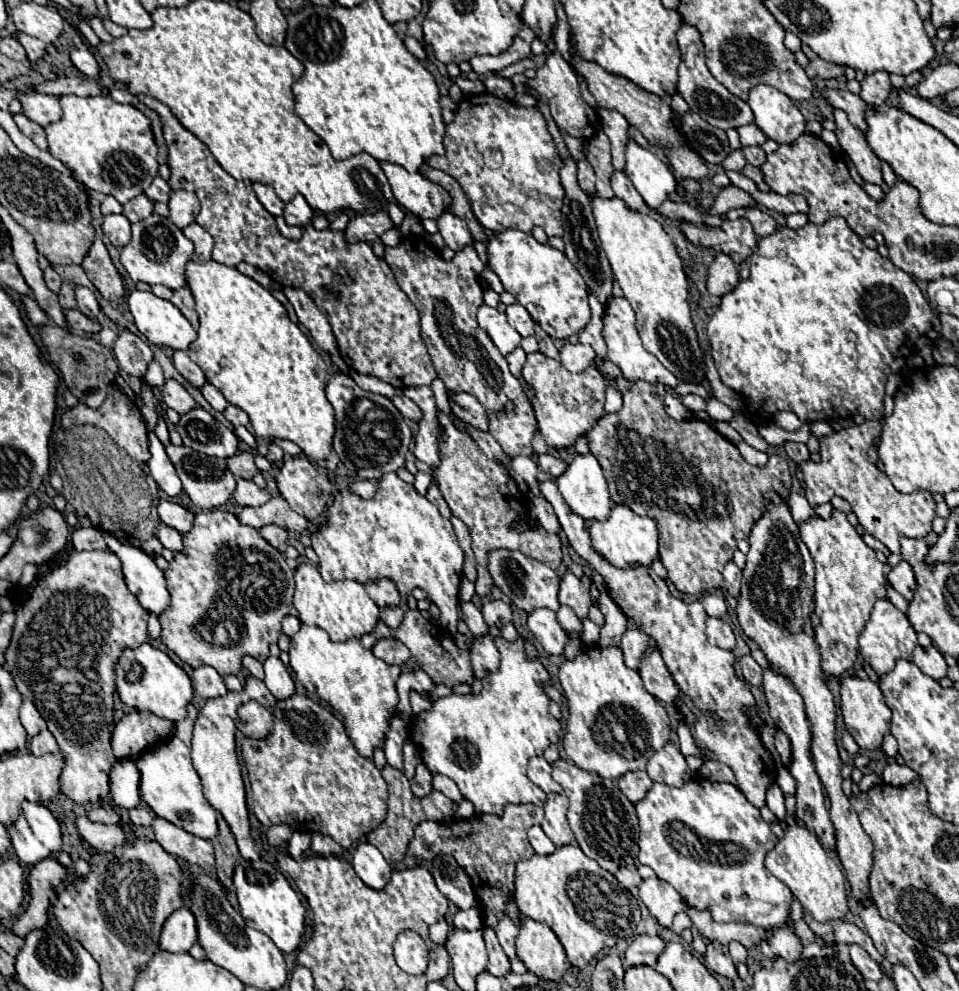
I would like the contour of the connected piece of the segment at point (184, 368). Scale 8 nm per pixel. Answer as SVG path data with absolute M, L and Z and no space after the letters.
M175 351L175 353L173 353L173 365L175 365L175 369L177 369L193 387L201 387L201 385L205 383L203 371L187 357L185 351Z

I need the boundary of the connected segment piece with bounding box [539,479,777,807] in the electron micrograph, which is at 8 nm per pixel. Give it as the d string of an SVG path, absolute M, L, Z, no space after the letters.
M545 479L539 483L541 495L553 505L559 523L571 543L571 547L587 559L593 569L605 579L607 591L611 599L619 605L619 609L637 621L641 631L651 635L657 641L657 647L663 655L663 661L667 665L667 671L675 685L679 687L679 697L675 701L675 707L681 715L681 721L689 725L691 735L701 749L703 759L719 761L727 767L731 767L737 787L743 791L743 795L755 805L765 805L765 791L769 785L775 783L777 767L771 753L765 749L757 727L751 723L747 707L757 709L757 701L753 693L749 691L749 685L741 681L733 671L733 653L713 647L705 639L705 621L707 613L699 601L685 603L681 599L675 599L665 581L653 575L649 567L629 567L629 569L617 569L613 567L603 555L599 555L593 545L589 531L585 527L585 521L581 517L573 517L569 509L565 509L565 501L561 501L561 493L553 479Z

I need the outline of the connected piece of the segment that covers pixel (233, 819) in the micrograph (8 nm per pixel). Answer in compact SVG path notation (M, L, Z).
M249 675L245 679L245 685L241 691L229 691L223 697L217 699L207 699L205 705L199 709L199 717L195 721L195 729L193 729L193 741L191 741L191 757L193 757L193 767L197 771L197 775L201 777L201 785L203 785L203 793L207 797L207 801L225 817L225 821L229 823L241 857L247 861L259 859L259 855L253 849L253 843L249 839L249 817L247 817L247 805L245 805L245 787L243 787L243 779L241 779L241 767L237 761L237 753L235 753L235 723L233 719L237 717L237 709L241 703L247 701L259 701L263 707L271 709L275 707L277 699L273 697L273 693L265 687L265 683L253 675Z

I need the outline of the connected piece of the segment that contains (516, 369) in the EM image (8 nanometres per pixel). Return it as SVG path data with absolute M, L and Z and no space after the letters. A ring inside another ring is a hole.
M517 347L513 353L507 355L507 361L509 361L511 373L523 383L523 379L521 379L521 365L523 365L523 361L525 361L525 351L523 351L521 347Z

